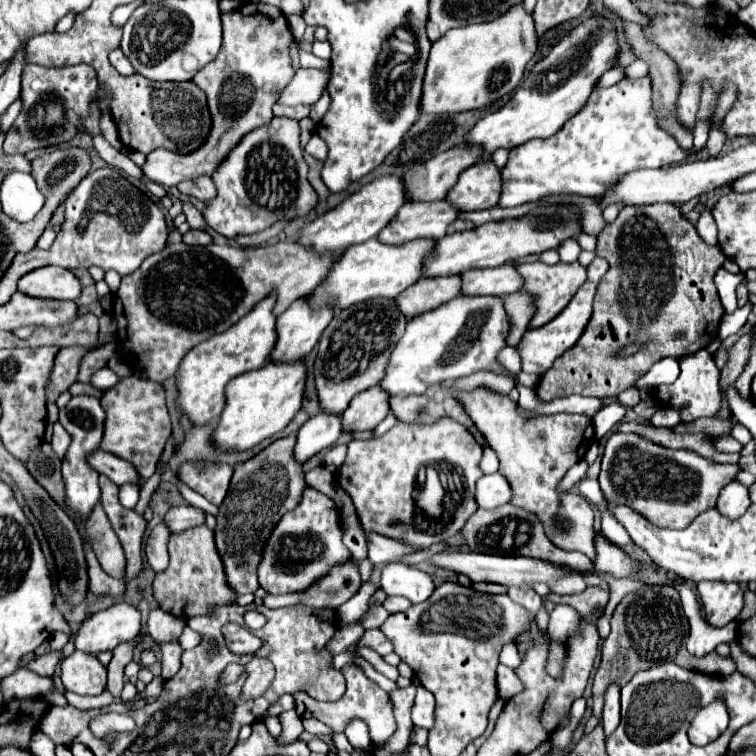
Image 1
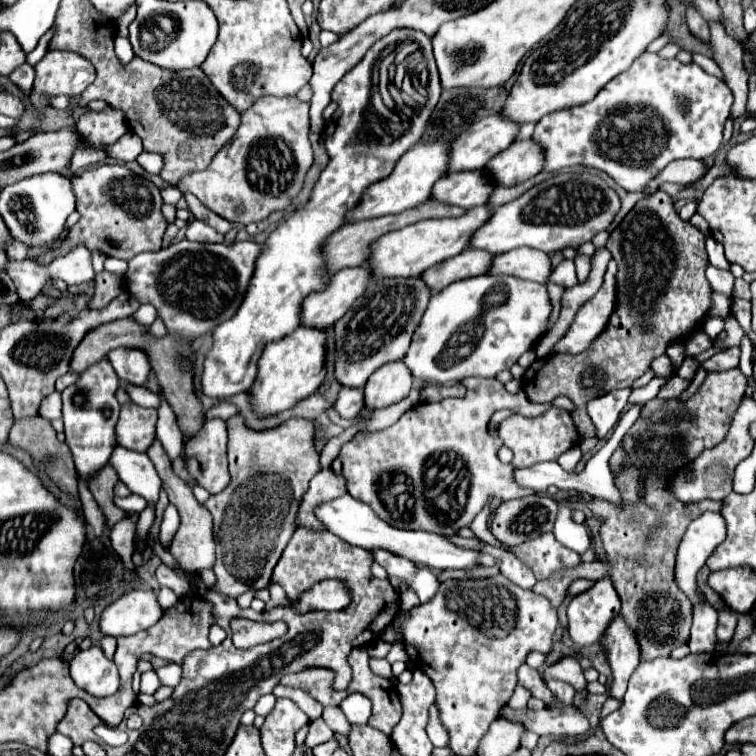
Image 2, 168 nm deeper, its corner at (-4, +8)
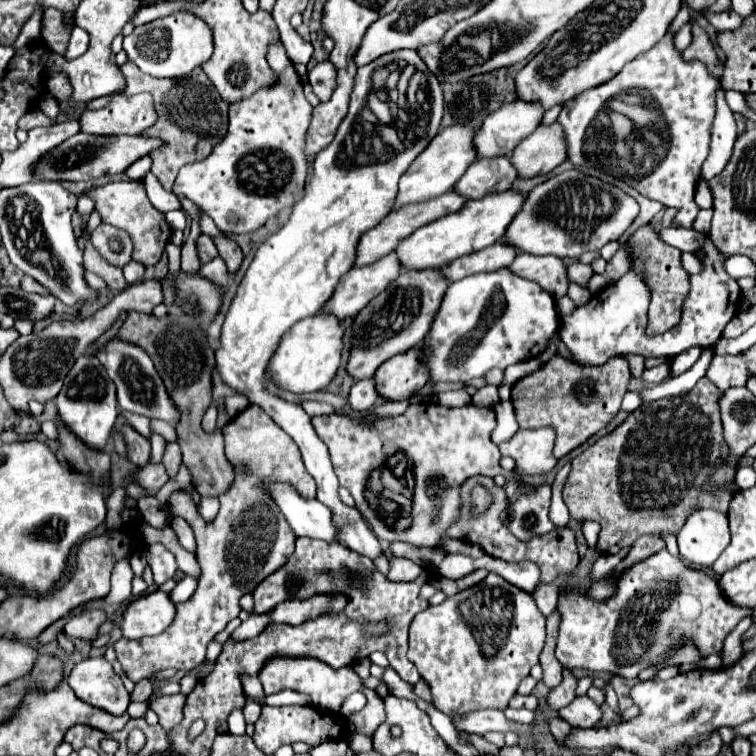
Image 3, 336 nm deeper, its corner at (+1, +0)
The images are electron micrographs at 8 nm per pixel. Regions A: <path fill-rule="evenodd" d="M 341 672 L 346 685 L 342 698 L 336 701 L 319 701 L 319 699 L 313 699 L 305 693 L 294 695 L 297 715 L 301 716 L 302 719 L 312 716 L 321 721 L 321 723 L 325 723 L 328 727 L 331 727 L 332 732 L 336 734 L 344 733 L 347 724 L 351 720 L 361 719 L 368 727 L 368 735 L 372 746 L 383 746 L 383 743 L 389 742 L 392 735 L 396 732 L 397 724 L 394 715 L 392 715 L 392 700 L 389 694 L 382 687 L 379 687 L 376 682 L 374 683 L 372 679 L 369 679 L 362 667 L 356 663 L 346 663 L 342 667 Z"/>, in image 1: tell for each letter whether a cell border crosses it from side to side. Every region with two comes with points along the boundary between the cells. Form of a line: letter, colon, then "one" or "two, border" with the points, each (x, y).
A: one

